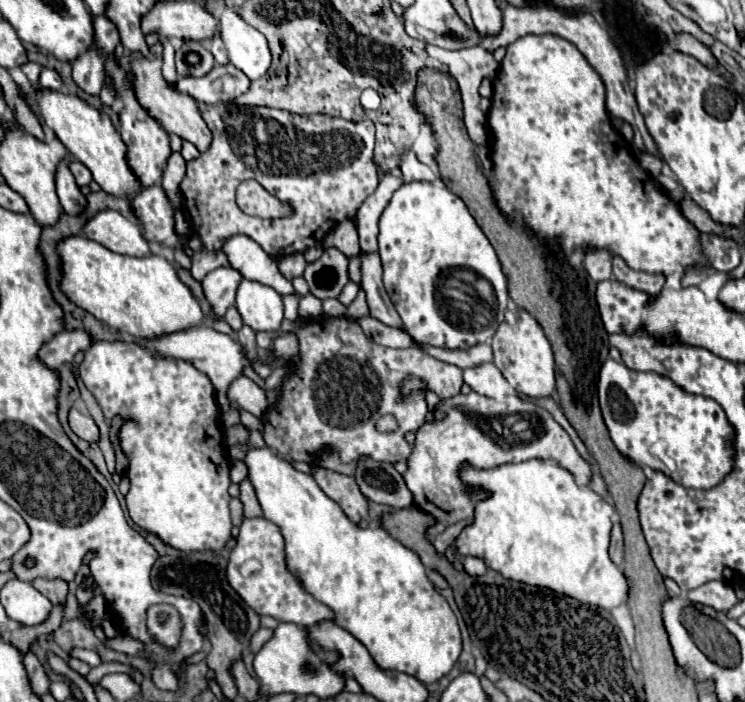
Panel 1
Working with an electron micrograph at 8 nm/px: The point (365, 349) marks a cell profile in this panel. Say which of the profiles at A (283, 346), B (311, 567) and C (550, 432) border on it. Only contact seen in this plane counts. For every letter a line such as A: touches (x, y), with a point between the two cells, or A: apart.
A: touches (298, 342)
B: touches (280, 454)
C: touches (450, 396)

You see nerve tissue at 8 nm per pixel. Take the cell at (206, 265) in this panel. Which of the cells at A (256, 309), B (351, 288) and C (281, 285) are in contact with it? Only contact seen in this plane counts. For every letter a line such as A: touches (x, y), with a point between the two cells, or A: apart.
A: apart
B: apart
C: touches (225, 256)

